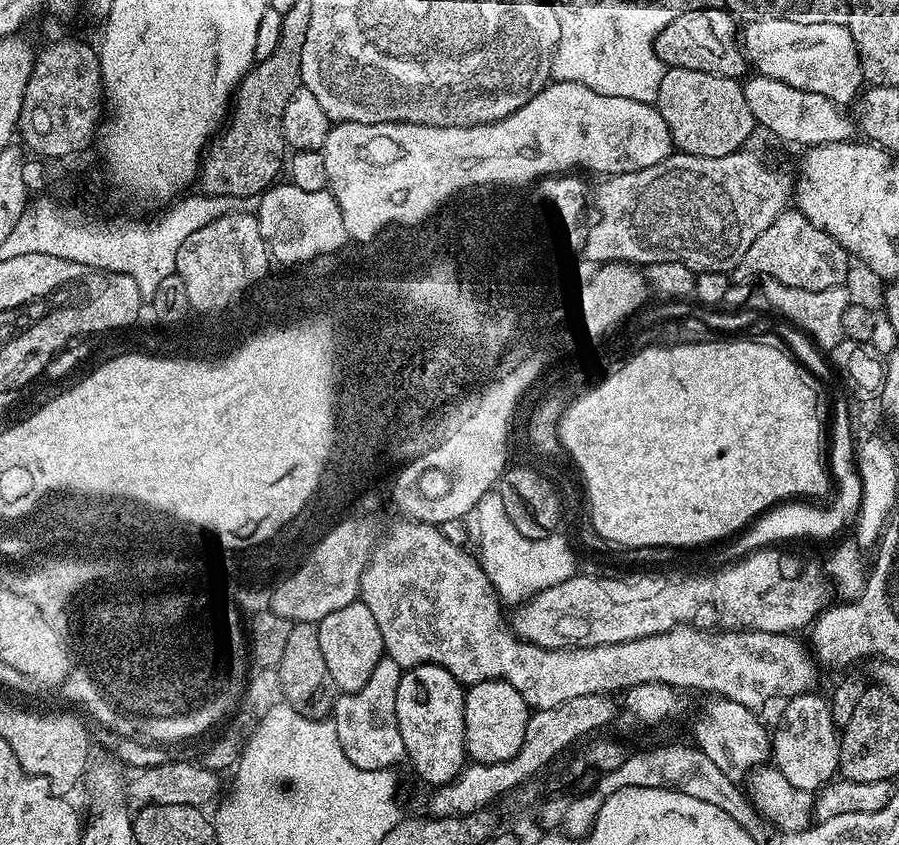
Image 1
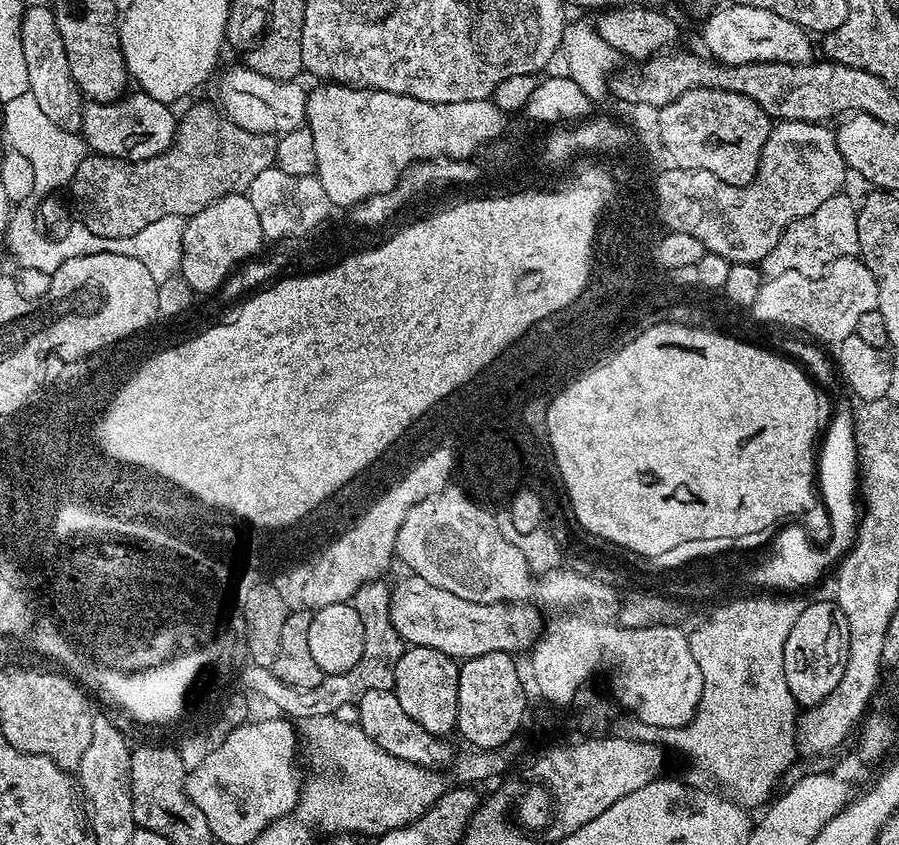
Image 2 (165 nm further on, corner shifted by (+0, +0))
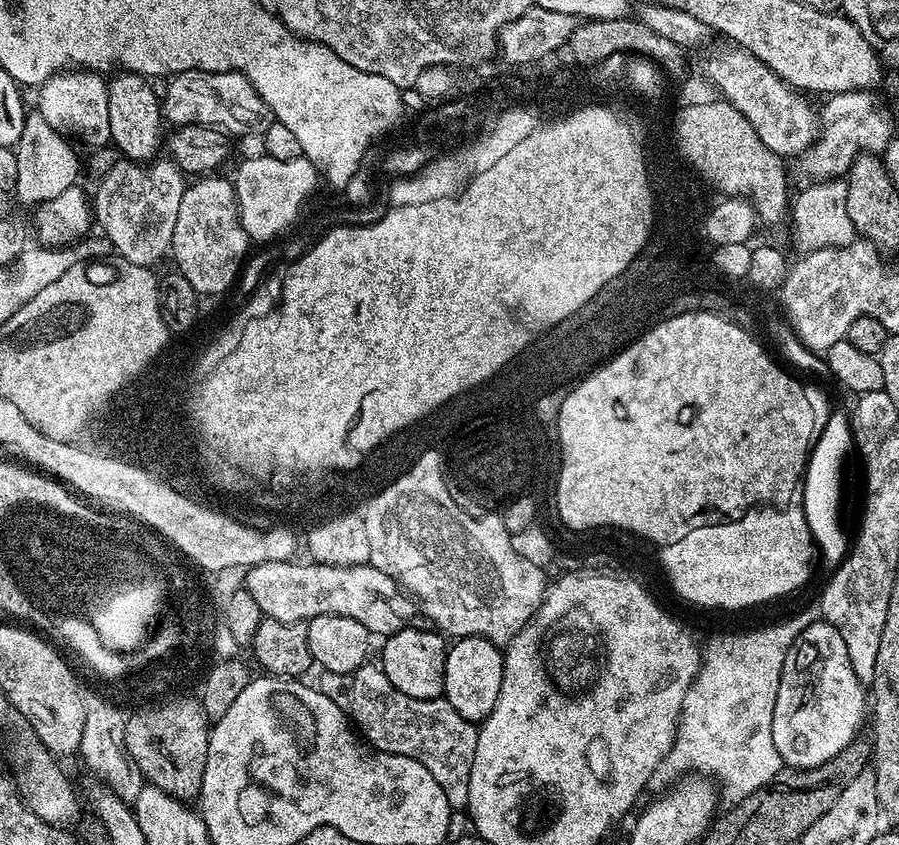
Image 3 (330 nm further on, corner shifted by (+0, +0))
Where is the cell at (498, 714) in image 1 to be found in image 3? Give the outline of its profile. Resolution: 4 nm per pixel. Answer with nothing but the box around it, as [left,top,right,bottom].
[443,636,504,722]

